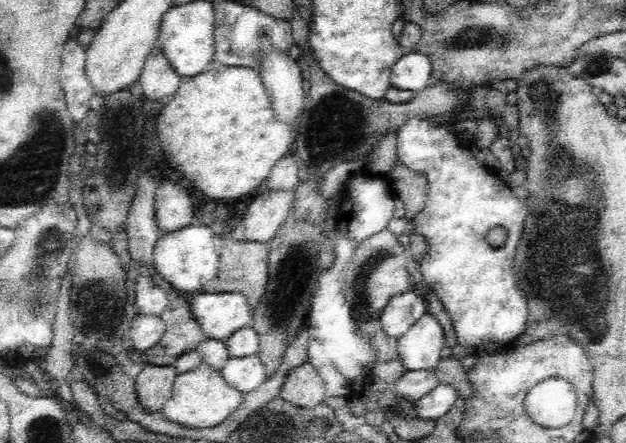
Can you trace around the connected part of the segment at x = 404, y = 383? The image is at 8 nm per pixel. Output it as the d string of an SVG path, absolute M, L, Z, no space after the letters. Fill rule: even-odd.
M435 369L407 370L393 384L398 395L415 402L438 385Z

